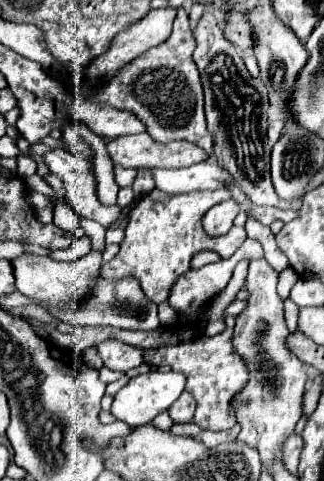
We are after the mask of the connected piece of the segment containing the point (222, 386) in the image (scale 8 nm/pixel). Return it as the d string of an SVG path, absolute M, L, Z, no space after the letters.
M231 329L231 333L220 333L214 335L214 337L198 336L196 339L192 339L190 343L180 343L180 345L170 345L170 347L160 347L160 349L146 349L146 351L144 351L144 361L146 361L146 363L156 365L156 367L160 367L160 365L170 365L174 371L180 371L180 373L186 375L186 391L192 393L194 399L196 399L196 403L198 403L198 407L196 407L196 415L194 415L194 423L196 423L198 427L204 427L204 429L210 429L210 431L222 431L222 429L230 429L230 427L234 427L236 421L234 421L234 415L232 415L232 409L230 409L230 401L232 401L234 393L238 393L238 389L242 389L242 385L246 385L246 379L248 379L246 365L244 365L242 357L238 357L238 353L234 353L234 349L232 349L232 335L233 329Z

